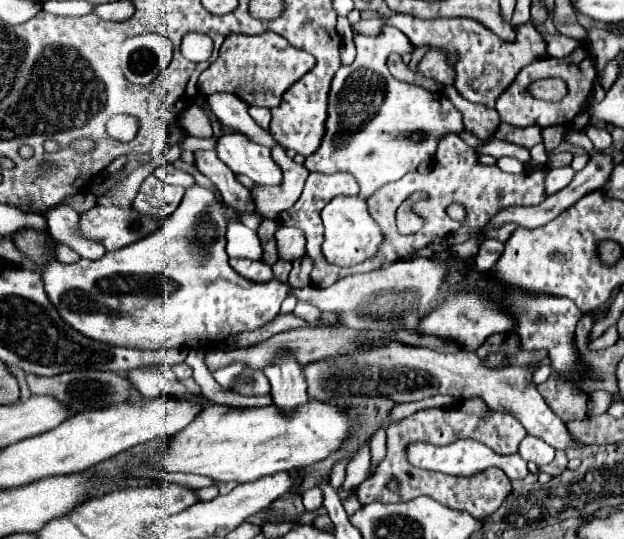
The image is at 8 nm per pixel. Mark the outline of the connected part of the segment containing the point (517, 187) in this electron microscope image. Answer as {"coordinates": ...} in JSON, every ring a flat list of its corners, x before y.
{"coordinates":[[455,134,445,136,439,146,441,148,437,148,435,164,429,174,419,174,419,172,405,174,403,180,381,186,375,194,369,196,369,200,367,200,369,210,373,212,373,218,385,232,385,242,383,242,383,248,379,250,377,258,373,258,373,268,383,266,387,262,413,260,415,254,419,250,423,250,433,238,445,238,445,232,439,232,439,234,417,232,411,236,403,236,397,232,395,212,397,212,399,204,403,200,407,200,417,190,423,190,429,196,429,202,423,206,423,208,427,208,425,214,447,214,445,212,447,202,461,202,467,210,467,216,473,216,473,218,479,216,477,218,479,228,483,228,499,210,503,210,507,206,537,206,539,202,543,202,547,198,545,188,543,188,547,168,535,170,531,174,505,174,497,166,481,166,477,162,477,154,473,150,469,150,469,146]]}

